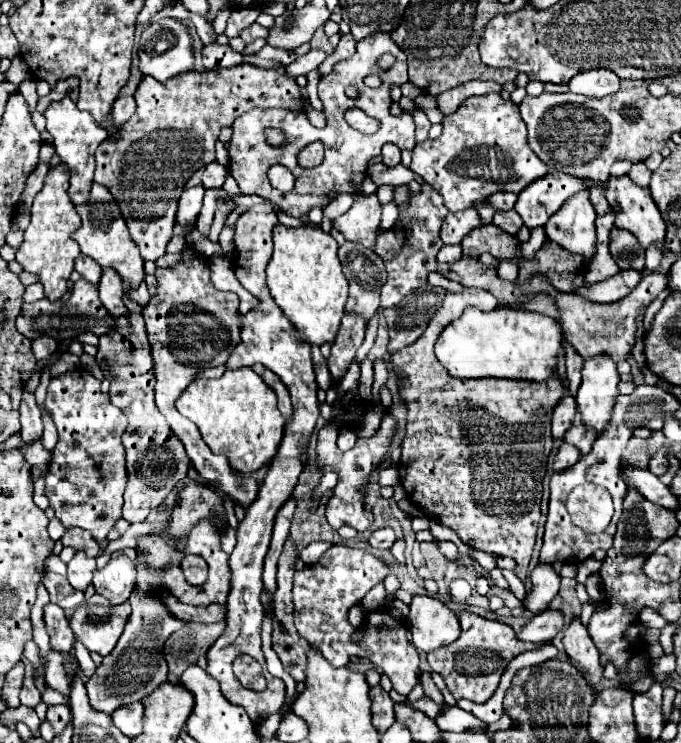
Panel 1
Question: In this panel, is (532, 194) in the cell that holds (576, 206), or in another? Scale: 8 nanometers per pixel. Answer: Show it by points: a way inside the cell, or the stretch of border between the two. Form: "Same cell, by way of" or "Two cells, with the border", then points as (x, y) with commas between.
Two cells, with the border (544, 226), (559, 211), (563, 203), (567, 202), (567, 199), (570, 199), (573, 195), (578, 195), (581, 191), (588, 190)

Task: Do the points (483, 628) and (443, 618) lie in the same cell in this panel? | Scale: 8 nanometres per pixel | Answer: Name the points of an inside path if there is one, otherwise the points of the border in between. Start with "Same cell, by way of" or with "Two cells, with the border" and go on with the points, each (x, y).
Two cells, with the border (427, 653), (430, 653), (435, 649), (440, 649), (442, 646), (450, 645), (461, 636), (461, 626), (459, 617)

